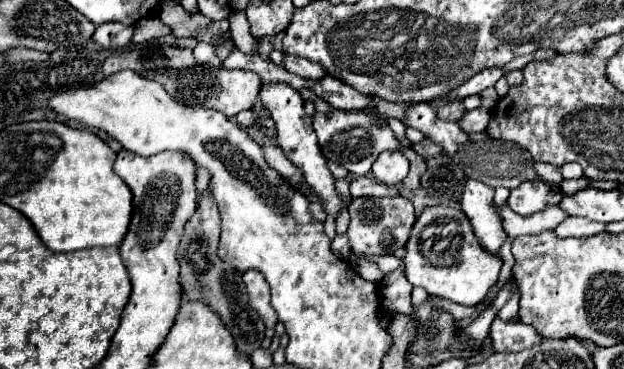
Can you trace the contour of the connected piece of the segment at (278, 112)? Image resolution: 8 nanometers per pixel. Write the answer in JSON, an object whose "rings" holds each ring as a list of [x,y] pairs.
{"rings":[[[262,81],[262,87],[260,87],[260,101],[262,101],[262,107],[264,111],[274,119],[276,123],[276,129],[278,129],[278,143],[284,151],[284,155],[296,165],[302,169],[308,185],[322,197],[324,205],[326,205],[326,213],[334,215],[340,211],[342,203],[334,191],[334,177],[332,173],[328,171],[326,167],[326,159],[322,157],[320,153],[320,147],[318,147],[318,141],[316,141],[316,133],[312,129],[312,121],[308,119],[308,115],[304,113],[304,101],[300,99],[298,91],[292,89],[292,85],[282,85],[282,83],[266,83]]]}

